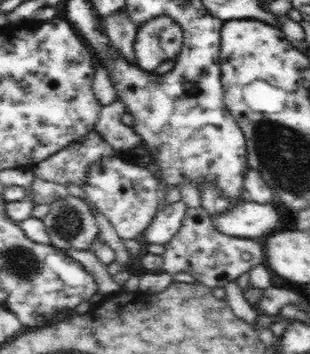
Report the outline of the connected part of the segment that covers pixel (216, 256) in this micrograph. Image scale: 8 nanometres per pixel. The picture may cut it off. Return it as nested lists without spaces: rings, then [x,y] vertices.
[[[203,208],[187,209],[178,233],[172,237],[163,253],[161,270],[170,275],[175,273],[190,273],[193,277],[208,287],[224,287],[228,282],[234,282],[240,275],[248,273],[256,265],[264,263],[265,251],[261,239],[232,237],[220,233],[213,224],[211,215]]]

